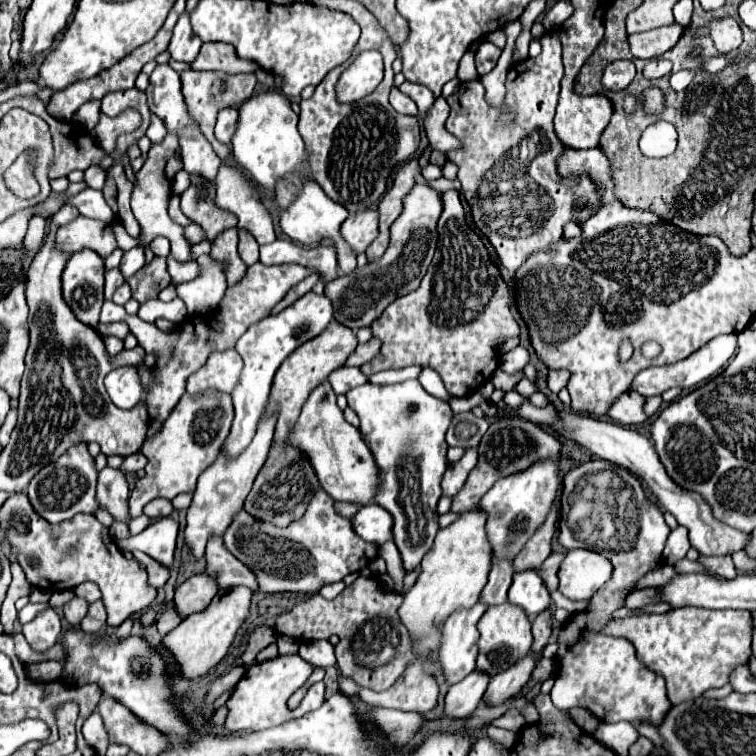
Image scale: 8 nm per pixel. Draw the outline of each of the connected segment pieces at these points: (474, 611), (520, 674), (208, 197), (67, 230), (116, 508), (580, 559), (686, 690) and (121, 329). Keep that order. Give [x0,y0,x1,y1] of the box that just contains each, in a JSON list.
[[438,601,488,685],[484,651,536,705],[180,175,236,241],[54,215,116,257],[96,467,130,523],[558,549,612,601],[604,607,752,705],[96,321,130,341]]

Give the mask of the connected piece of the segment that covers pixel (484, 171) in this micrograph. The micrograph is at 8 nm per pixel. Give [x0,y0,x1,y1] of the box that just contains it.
[446,31,600,273]

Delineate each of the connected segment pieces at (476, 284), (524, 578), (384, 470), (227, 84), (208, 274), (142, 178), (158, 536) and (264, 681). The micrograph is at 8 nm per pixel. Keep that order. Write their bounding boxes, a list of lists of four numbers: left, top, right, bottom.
[[360,191,520,397],[508,569,550,619],[346,379,452,571],[182,71,256,161],[176,254,226,315],[132,131,192,261],[118,517,178,567],[226,655,324,733]]

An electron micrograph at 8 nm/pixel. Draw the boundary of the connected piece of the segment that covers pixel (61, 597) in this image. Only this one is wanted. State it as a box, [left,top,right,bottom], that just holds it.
[50,591,74,609]

